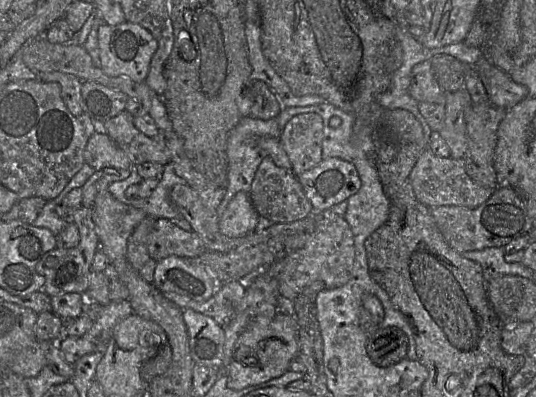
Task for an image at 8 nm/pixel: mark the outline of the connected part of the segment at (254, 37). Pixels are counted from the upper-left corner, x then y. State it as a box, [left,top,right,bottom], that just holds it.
[245,20,325,107]

